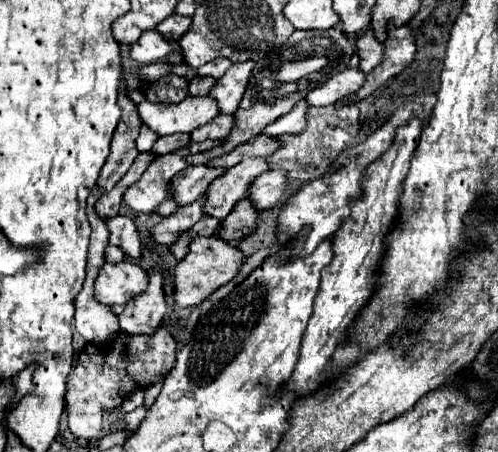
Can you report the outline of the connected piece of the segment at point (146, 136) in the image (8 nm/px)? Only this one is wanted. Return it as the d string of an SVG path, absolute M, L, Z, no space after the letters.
M146 125L140 129L140 135L138 135L138 139L136 139L136 147L138 147L138 151L140 153L144 153L144 151L148 151L152 145L154 145L154 141L158 139L158 135L152 131L152 129L148 129Z

